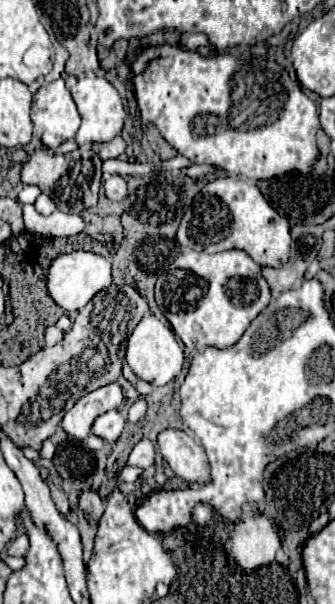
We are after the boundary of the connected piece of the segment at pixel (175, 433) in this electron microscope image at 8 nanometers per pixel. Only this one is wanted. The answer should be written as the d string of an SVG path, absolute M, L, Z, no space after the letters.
M164 430L158 436L158 446L176 476L184 478L192 486L210 482L210 462L192 434L182 430Z

